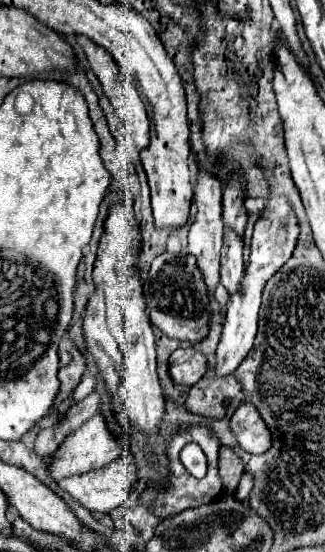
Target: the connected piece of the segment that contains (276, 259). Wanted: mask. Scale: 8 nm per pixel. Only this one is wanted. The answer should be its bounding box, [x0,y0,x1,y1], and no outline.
[216,197,300,377]

